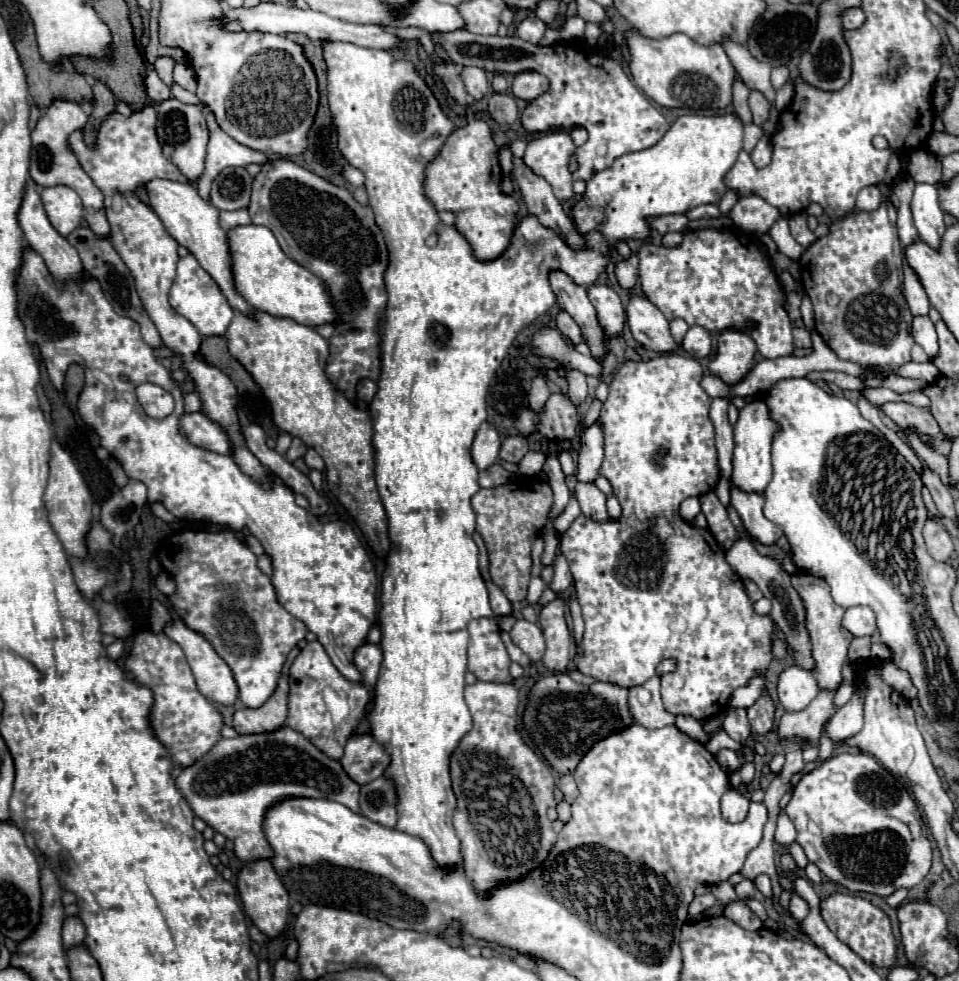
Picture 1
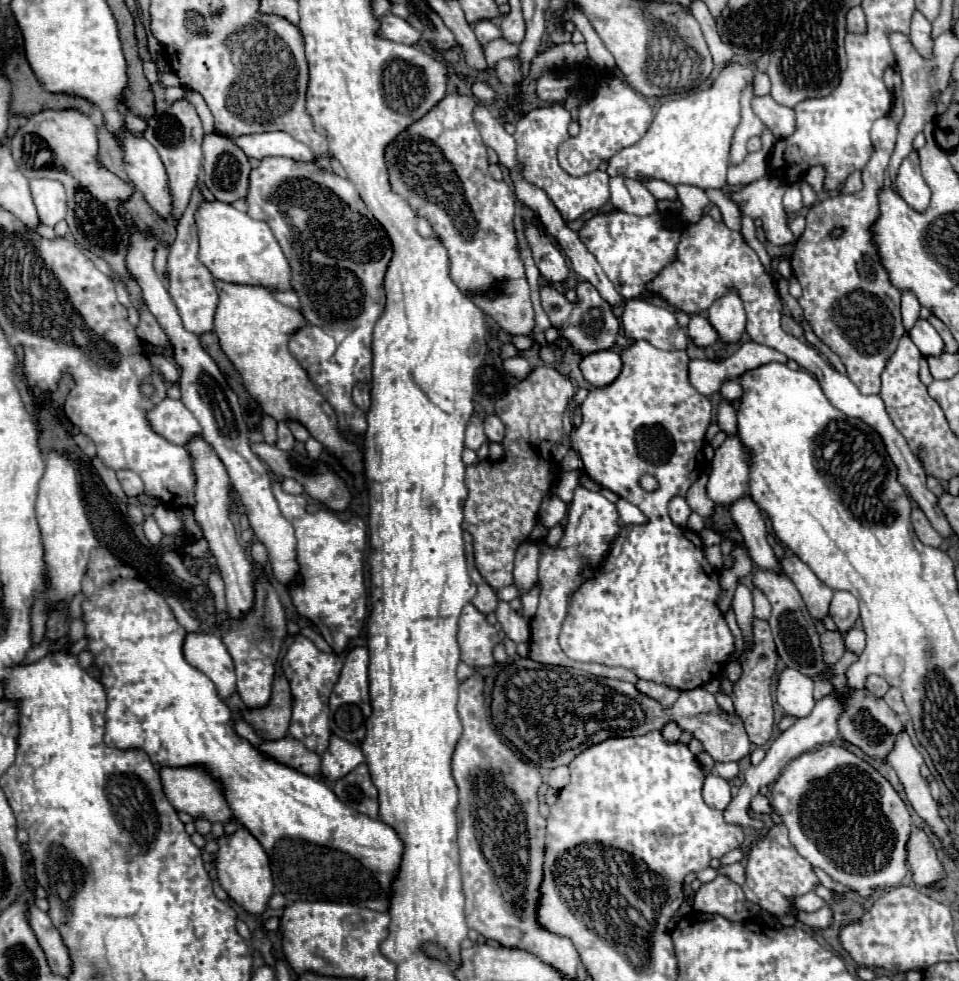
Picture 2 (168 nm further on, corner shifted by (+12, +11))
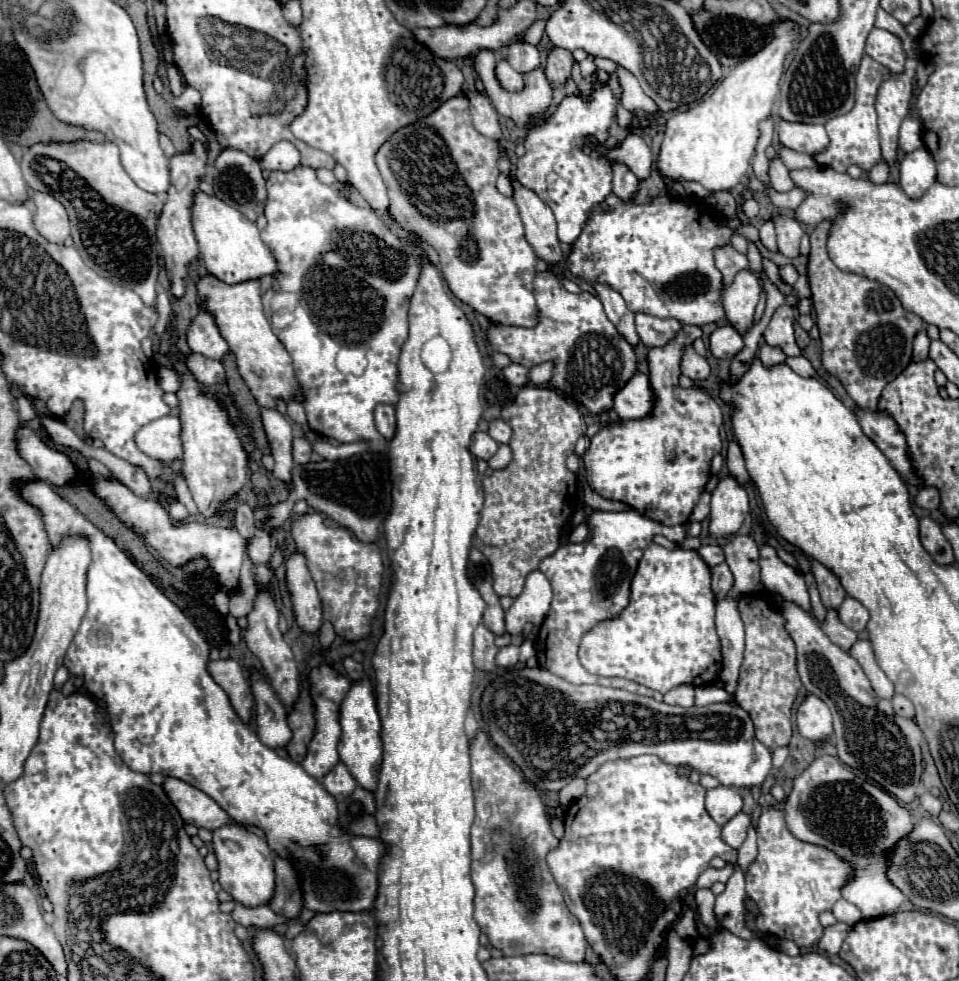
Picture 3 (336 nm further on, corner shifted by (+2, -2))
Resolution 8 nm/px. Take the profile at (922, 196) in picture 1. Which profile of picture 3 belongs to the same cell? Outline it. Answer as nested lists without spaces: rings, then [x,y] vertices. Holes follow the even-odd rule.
[[[925,146],[917,148],[915,152],[909,152],[901,160],[899,178],[903,192],[913,200],[919,200],[927,192],[927,188],[937,180],[935,162]]]

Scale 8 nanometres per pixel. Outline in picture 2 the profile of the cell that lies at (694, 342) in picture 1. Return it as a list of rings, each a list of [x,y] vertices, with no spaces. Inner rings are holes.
[[[693,315],[691,317],[691,321],[687,325],[687,333],[689,333],[689,337],[693,339],[693,343],[697,347],[709,347],[719,339],[717,331],[709,323],[709,319],[703,317],[703,315]]]

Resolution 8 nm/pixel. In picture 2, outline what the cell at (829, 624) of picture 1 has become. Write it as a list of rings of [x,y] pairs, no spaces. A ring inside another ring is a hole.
[[[793,553],[785,555],[781,565],[783,565],[785,575],[791,577],[795,587],[799,589],[811,617],[815,621],[825,617],[827,609],[829,609],[829,603],[831,603],[831,597],[833,597],[833,591],[797,555],[793,555]]]

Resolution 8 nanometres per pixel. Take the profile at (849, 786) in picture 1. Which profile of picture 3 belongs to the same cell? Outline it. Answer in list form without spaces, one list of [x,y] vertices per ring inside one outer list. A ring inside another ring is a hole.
[[[821,756],[795,778],[793,792],[785,800],[785,820],[795,838],[823,846],[851,864],[851,878],[841,894],[861,910],[865,920],[899,910],[905,896],[887,876],[889,856],[897,842],[915,828],[915,820],[891,794],[851,772],[839,758]]]

